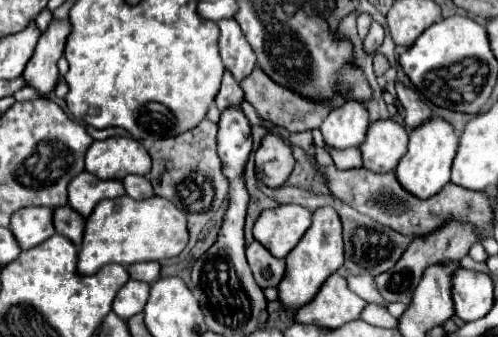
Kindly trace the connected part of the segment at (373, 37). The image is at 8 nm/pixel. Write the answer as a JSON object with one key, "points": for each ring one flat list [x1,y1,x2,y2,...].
{"points":[[373,22,367,38,363,40,363,50,365,50,367,54,373,54,373,52,381,46,381,42,383,42,383,28,381,28,377,22]]}

